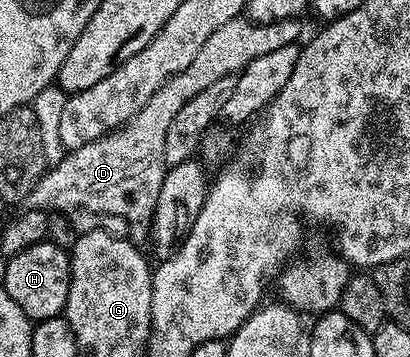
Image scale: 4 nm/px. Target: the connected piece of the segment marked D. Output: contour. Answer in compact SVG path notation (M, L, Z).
M237 18L226 22L226 26L214 30L214 34L210 34L210 38L206 38L202 50L198 50L198 54L195 55L194 62L190 62L190 66L186 66L186 70L170 77L154 93L150 102L146 102L146 106L142 106L142 110L138 110L138 114L134 114L134 118L130 118L115 132L110 132L107 136L98 138L86 146L69 151L57 164L51 165L45 171L44 177L36 183L34 190L30 190L26 201L27 207L39 208L40 211L49 214L64 214L69 211L67 208L72 208L71 210L83 209L86 212L101 212L122 218L128 223L129 229L147 229L152 223L154 206L158 202L158 190L162 190L162 182L164 181L166 171L164 150L170 118L174 118L174 114L178 114L178 110L182 110L182 106L186 106L186 102L190 102L190 98L194 98L194 94L202 94L202 90L206 90L206 86L210 86L210 82L218 82L218 78L236 76L246 65L254 62L254 58L258 58L258 54L270 54L270 50L278 50L278 46L295 44L301 39L301 36L302 34L297 32L296 28L281 28L276 23L254 24L247 18Z

